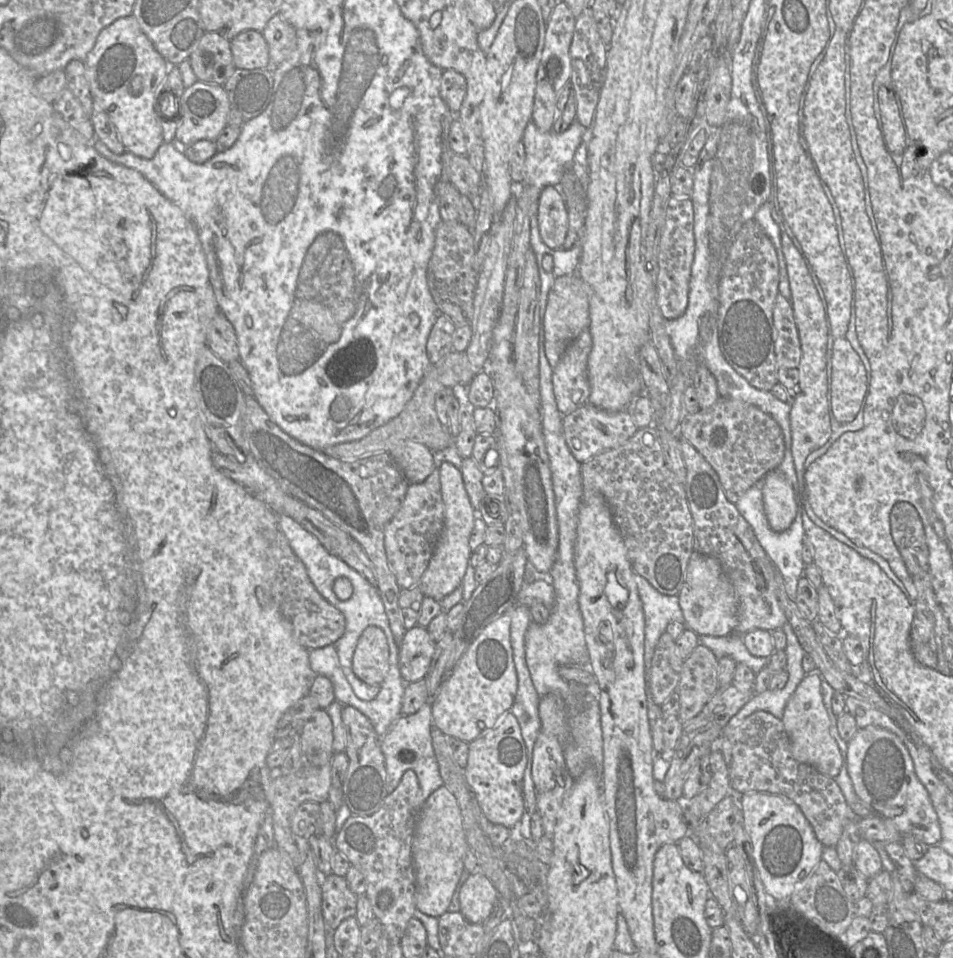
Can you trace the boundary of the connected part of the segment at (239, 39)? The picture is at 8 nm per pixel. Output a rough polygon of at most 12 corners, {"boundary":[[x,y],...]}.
{"boundary":[[246,30],[230,40],[237,69],[271,68],[262,34]]}

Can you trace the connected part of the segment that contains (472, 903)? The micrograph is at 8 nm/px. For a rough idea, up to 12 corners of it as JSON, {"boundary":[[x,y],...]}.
{"boundary":[[481,871],[459,890],[459,912],[487,920],[499,899]]}

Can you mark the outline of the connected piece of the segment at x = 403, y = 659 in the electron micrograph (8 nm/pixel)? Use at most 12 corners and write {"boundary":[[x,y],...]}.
{"boundary":[[427,628],[405,632],[399,668],[406,683],[424,679],[435,653]]}

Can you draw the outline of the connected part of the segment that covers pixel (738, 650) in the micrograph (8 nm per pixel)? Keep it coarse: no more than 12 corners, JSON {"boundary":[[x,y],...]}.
{"boundary":[[743,635],[699,636],[720,659],[729,656],[757,675],[769,657],[752,655]]}

